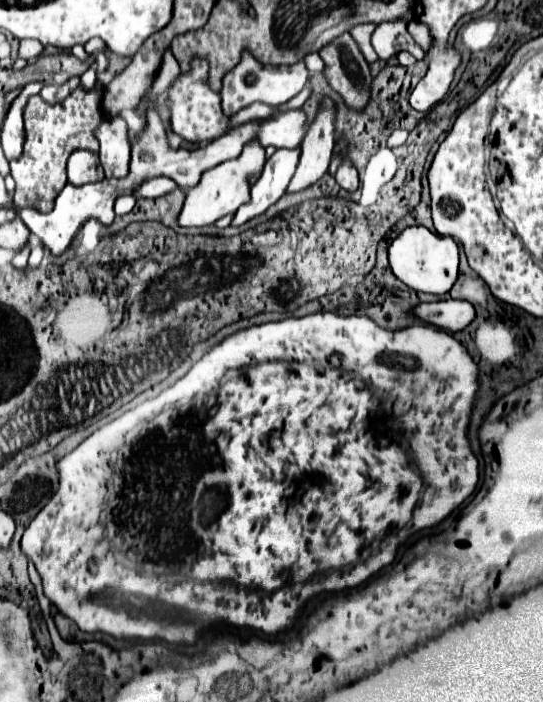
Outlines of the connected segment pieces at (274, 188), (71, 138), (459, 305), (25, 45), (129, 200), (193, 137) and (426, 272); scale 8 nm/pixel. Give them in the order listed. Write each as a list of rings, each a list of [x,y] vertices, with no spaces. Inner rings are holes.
[[[277,149],[265,163],[259,181],[251,187],[251,201],[241,205],[235,213],[231,227],[241,227],[257,215],[263,215],[287,189],[299,161],[299,149]]]
[[[79,85],[71,91],[71,95],[61,103],[45,103],[39,95],[29,97],[23,119],[25,119],[25,145],[19,159],[13,159],[11,165],[11,177],[15,179],[15,205],[17,207],[31,207],[41,213],[47,213],[53,209],[53,201],[57,193],[67,183],[67,161],[73,151],[87,149],[93,153],[99,153],[97,139],[93,137],[93,129],[97,127],[97,121],[91,119],[103,119],[103,87],[85,89]]]
[[[445,299],[437,303],[421,303],[415,315],[443,331],[463,331],[475,319],[475,307],[469,301]]]
[[[23,39],[21,47],[19,47],[19,57],[21,59],[31,59],[39,51],[41,51],[41,43],[39,41],[35,41],[35,39]]]
[[[122,195],[115,201],[115,215],[125,215],[135,207],[135,197],[133,195]]]
[[[195,59],[191,71],[179,75],[167,91],[169,111],[171,111],[171,131],[181,135],[187,143],[213,141],[229,129],[229,121],[221,111],[221,97],[209,87],[209,61]]]
[[[407,227],[393,243],[389,245],[389,265],[393,275],[403,281],[407,287],[431,293],[431,295],[445,295],[457,281],[457,267],[459,267],[459,247],[455,239],[441,237],[431,233],[425,227]]]

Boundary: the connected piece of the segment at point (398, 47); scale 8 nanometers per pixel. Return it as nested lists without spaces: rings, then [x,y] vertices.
[[[395,21],[393,25],[379,25],[371,37],[371,43],[379,55],[379,59],[389,61],[391,57],[397,57],[401,51],[409,51],[415,59],[423,59],[425,51],[415,43],[415,39],[409,35],[407,27]]]

